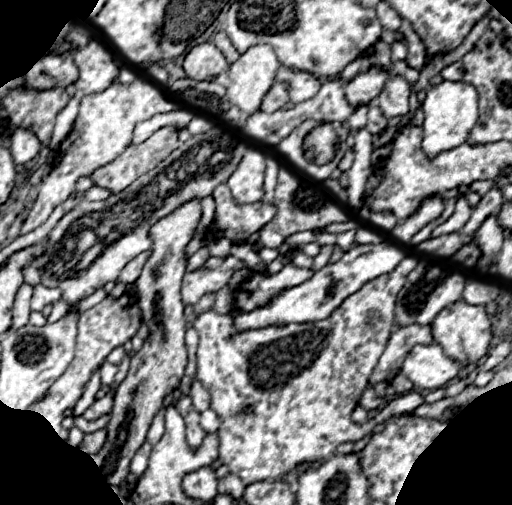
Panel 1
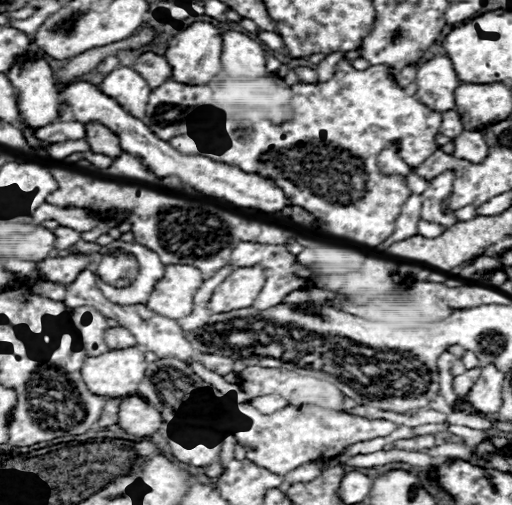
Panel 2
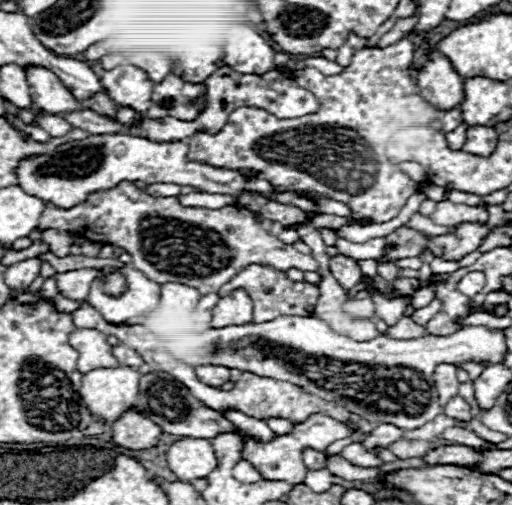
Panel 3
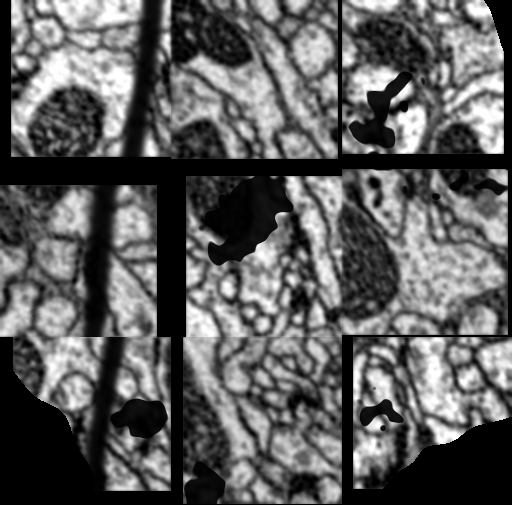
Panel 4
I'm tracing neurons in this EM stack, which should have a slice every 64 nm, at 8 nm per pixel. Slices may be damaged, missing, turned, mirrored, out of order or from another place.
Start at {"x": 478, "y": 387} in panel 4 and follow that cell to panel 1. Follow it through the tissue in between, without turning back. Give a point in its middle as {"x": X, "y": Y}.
{"x": 200, "y": 484}

